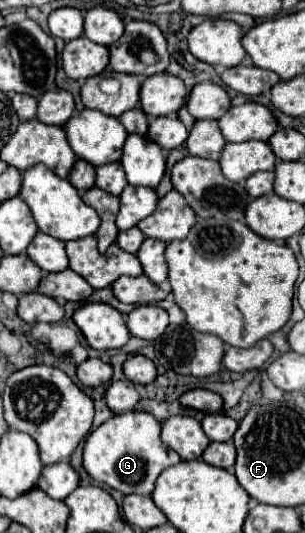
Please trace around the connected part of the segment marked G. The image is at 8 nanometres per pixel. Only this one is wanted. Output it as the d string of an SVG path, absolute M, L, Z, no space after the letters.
M126 412L100 424L84 442L84 468L96 480L122 494L152 494L160 472L180 456L162 444L160 422L148 412Z

